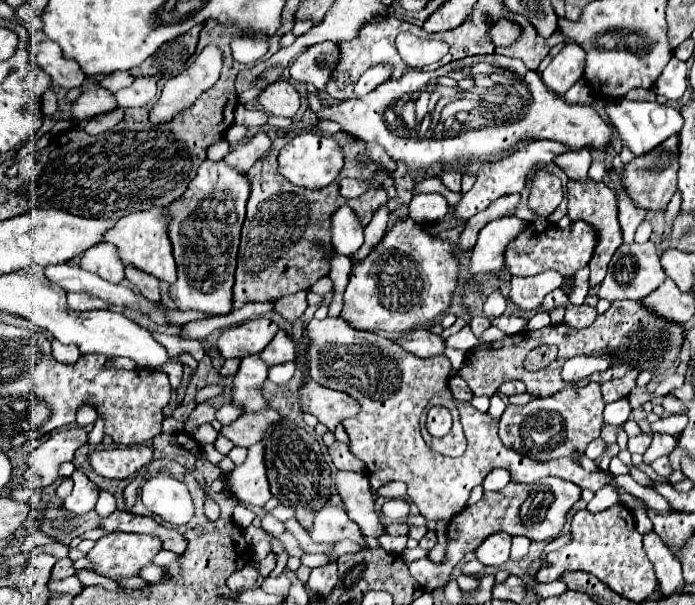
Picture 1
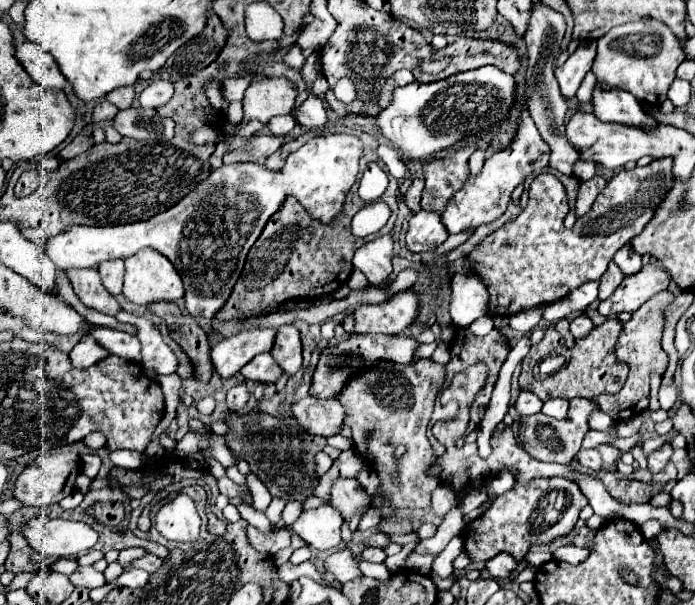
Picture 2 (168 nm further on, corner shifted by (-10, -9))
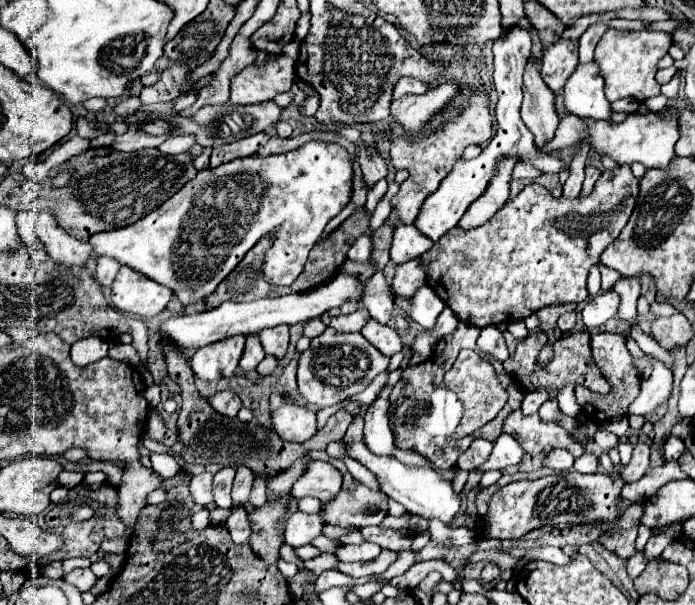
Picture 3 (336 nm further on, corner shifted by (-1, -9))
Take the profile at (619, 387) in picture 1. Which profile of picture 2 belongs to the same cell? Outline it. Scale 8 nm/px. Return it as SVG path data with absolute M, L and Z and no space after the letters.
M664 290L660 294L656 294L654 298L650 298L644 306L640 306L640 310L636 310L632 314L632 320L622 324L622 332L620 338L616 342L616 356L626 362L630 366L628 372L628 380L624 384L624 388L618 394L600 394L596 398L592 398L592 402L598 404L598 408L602 412L606 412L616 424L624 422L628 418L634 418L638 414L642 414L648 408L648 394L650 394L650 370L656 370L656 374L664 374L666 366L668 366L668 356L660 346L662 340L662 328L664 328L664 316L662 310L674 300L674 296Z

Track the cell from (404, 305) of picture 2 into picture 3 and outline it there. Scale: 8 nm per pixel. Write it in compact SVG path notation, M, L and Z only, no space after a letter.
M369 318L367 324L361 328L361 334L383 354L387 356L393 356L395 352L401 350L403 342L399 338L399 334L391 328L391 326L385 326L381 322L377 322L375 318Z

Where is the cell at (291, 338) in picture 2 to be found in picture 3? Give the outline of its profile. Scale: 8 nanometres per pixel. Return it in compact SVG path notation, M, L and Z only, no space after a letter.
M273 326L273 328L261 330L259 338L261 338L265 354L281 360L289 346L289 326Z

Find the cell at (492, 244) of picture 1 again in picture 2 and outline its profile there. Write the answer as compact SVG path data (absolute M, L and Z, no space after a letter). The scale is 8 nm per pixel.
M456 274L450 282L450 290L450 316L456 328L468 328L476 318L486 316L488 294L480 278L458 278Z

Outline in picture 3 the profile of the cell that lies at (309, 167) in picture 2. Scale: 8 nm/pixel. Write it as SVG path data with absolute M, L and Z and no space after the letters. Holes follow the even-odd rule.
M311 140L287 154L267 158L247 156L241 160L231 160L217 168L197 172L197 176L189 180L175 196L171 196L163 206L159 206L139 222L127 228L93 234L85 242L93 246L95 256L111 256L117 262L127 264L147 274L149 278L161 282L163 286L171 288L179 302L187 306L213 294L219 282L223 282L223 278L241 262L247 250L253 248L259 238L271 232L275 240L279 240L279 248L269 249L263 259L261 270L267 282L271 280L273 284L287 286L303 272L307 254L321 238L327 222L347 206L351 196L351 180L353 170L349 164L347 150L335 142ZM255 176L261 176L267 182L263 192L257 192Z

